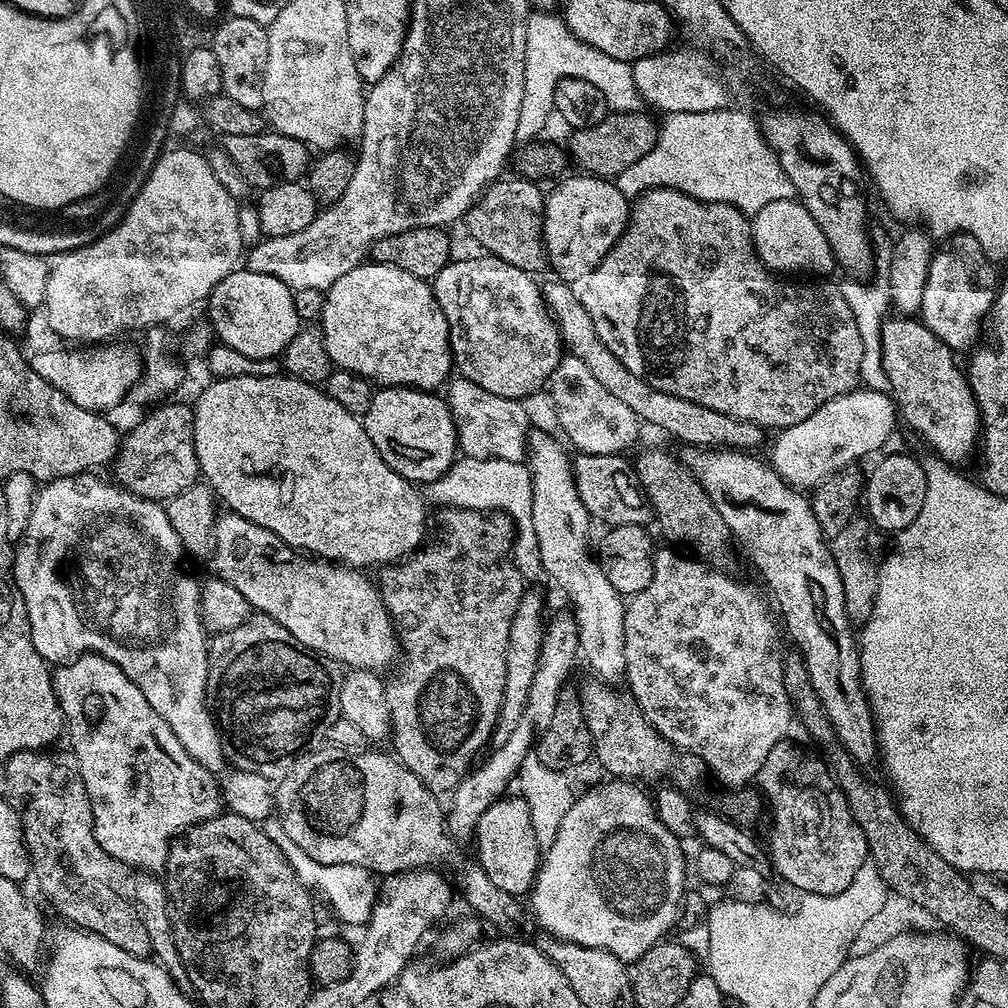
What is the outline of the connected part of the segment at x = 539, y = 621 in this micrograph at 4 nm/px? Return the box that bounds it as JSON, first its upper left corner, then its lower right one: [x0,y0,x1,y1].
[490,591,546,747]

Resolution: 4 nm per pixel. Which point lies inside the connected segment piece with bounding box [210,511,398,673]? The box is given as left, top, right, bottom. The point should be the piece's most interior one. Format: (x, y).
(332, 609)

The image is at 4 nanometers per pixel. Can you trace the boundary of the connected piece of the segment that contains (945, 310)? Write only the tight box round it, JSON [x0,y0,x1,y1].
[918,232,998,354]

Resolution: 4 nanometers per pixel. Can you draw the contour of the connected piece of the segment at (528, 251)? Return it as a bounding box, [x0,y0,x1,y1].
[464,176,547,274]

